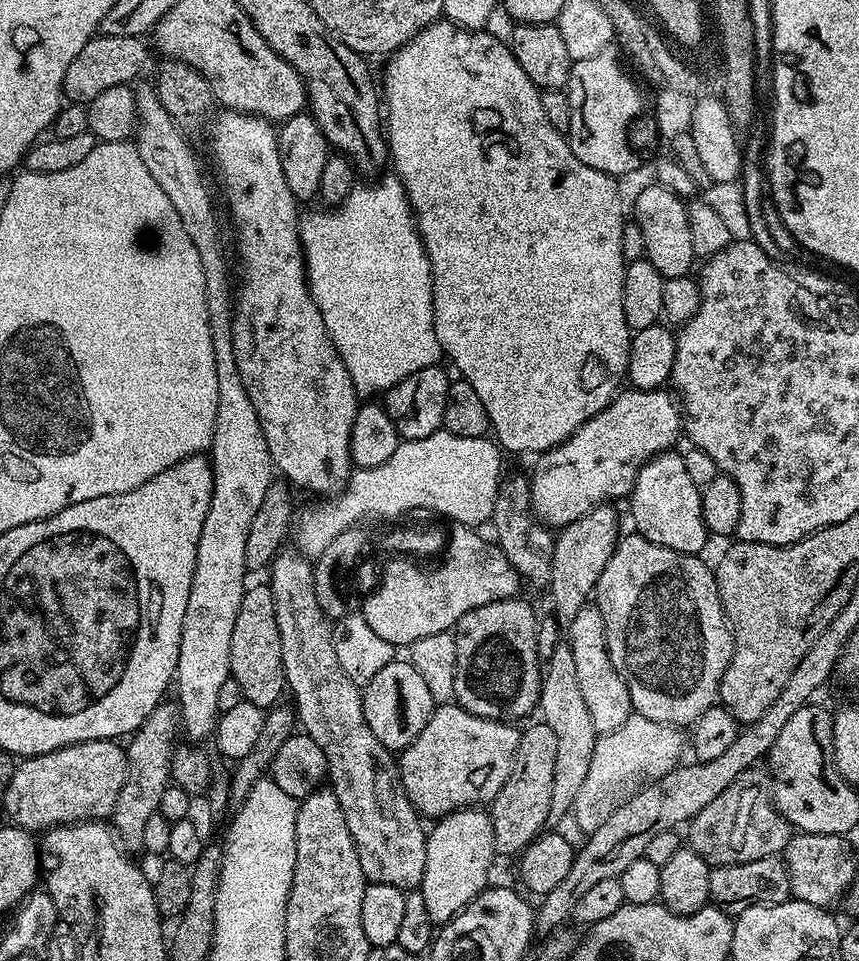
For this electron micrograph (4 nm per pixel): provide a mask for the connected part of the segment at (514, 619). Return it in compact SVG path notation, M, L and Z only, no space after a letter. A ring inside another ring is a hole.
M520 599L495 600L486 606L478 606L456 623L454 635L458 662L454 666L454 700L478 718L520 722L523 716L537 711L542 675L542 661L536 649L538 616L532 613L526 601Z

